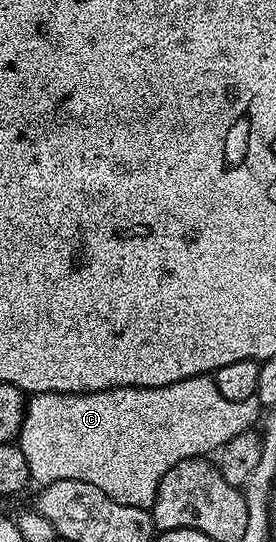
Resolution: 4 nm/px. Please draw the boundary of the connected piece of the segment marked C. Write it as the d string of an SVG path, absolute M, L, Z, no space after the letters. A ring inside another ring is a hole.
M204 374L156 388L106 388L100 392L41 392L26 401L23 425L17 437L21 454L29 462L29 474L36 485L53 482L89 482L101 494L125 506L150 510L157 498L161 478L182 460L194 460L218 453L229 438L252 431L259 420L258 399L229 402L217 390L214 379Z

